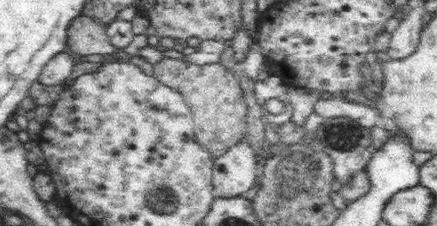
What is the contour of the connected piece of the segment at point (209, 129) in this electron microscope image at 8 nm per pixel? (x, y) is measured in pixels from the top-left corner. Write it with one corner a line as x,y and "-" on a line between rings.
163,57
153,64
154,77
184,96
193,114
195,140
206,147
213,158
219,158
247,135
246,115
248,107
243,101
239,78
220,62
194,65
183,59

